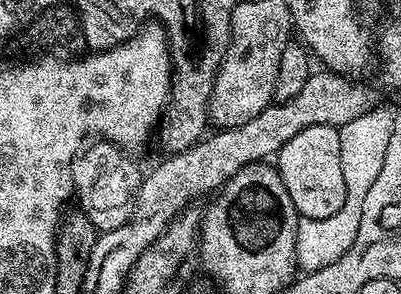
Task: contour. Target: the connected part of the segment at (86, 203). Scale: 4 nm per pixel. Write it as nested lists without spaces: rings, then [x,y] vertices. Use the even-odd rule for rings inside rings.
[[[92,142],[72,162],[72,191],[79,211],[96,227],[97,233],[126,226],[136,209],[142,171],[125,149],[107,142]]]

